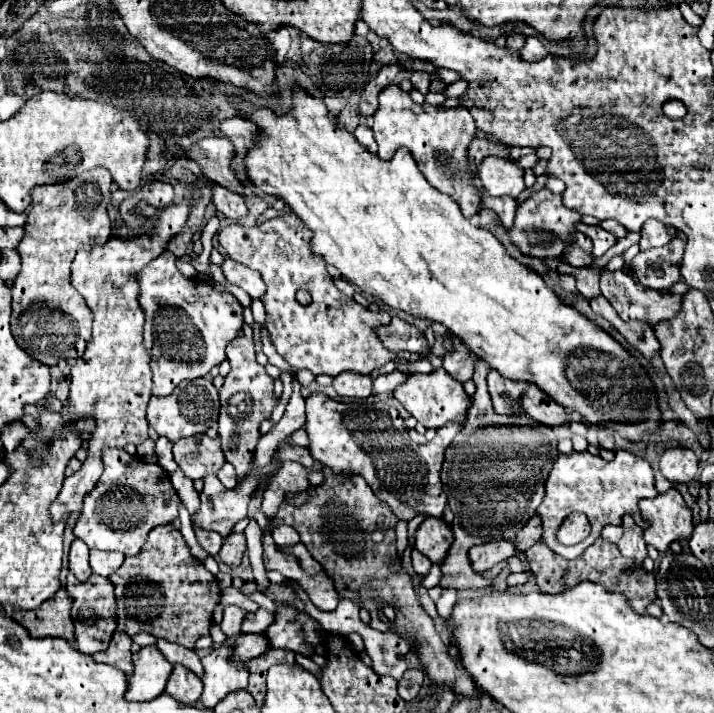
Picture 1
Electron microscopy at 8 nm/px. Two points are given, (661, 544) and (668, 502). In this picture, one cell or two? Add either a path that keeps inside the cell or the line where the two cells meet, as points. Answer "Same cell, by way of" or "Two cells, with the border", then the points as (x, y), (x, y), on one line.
Same cell, by way of (669, 523)

